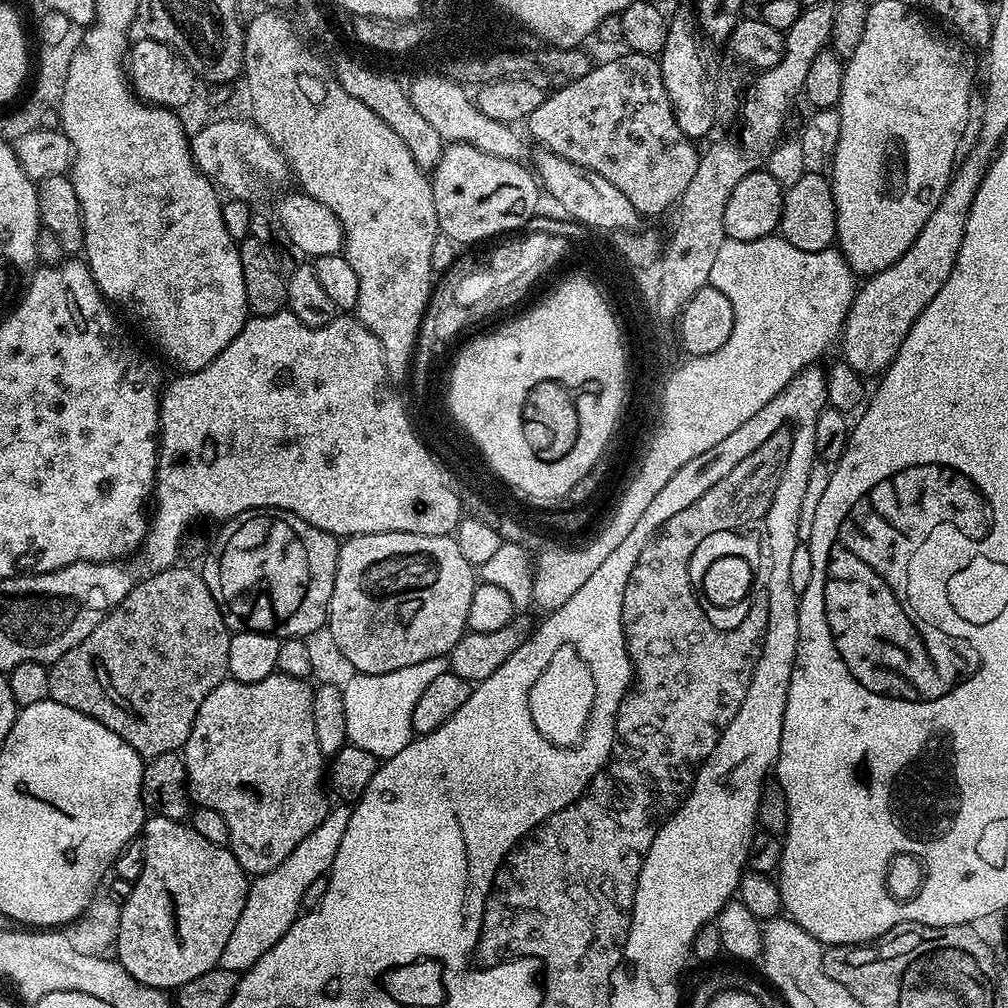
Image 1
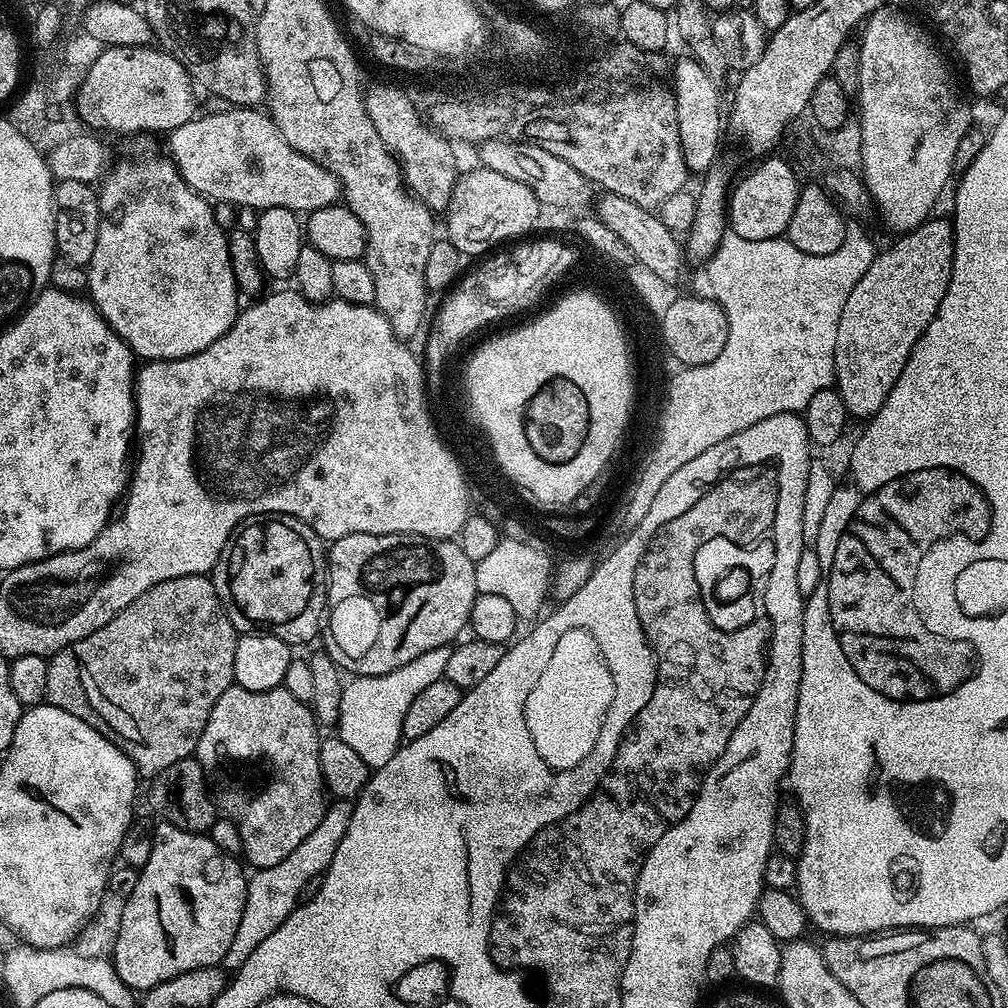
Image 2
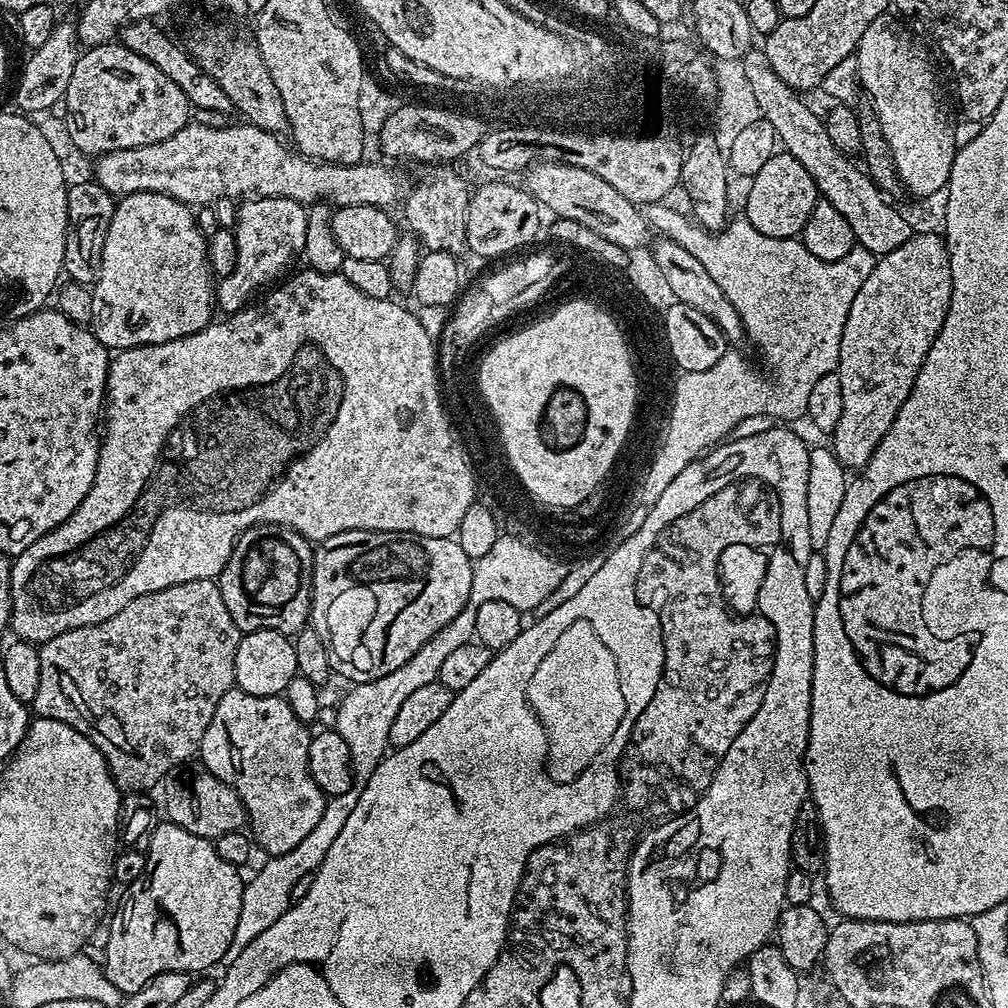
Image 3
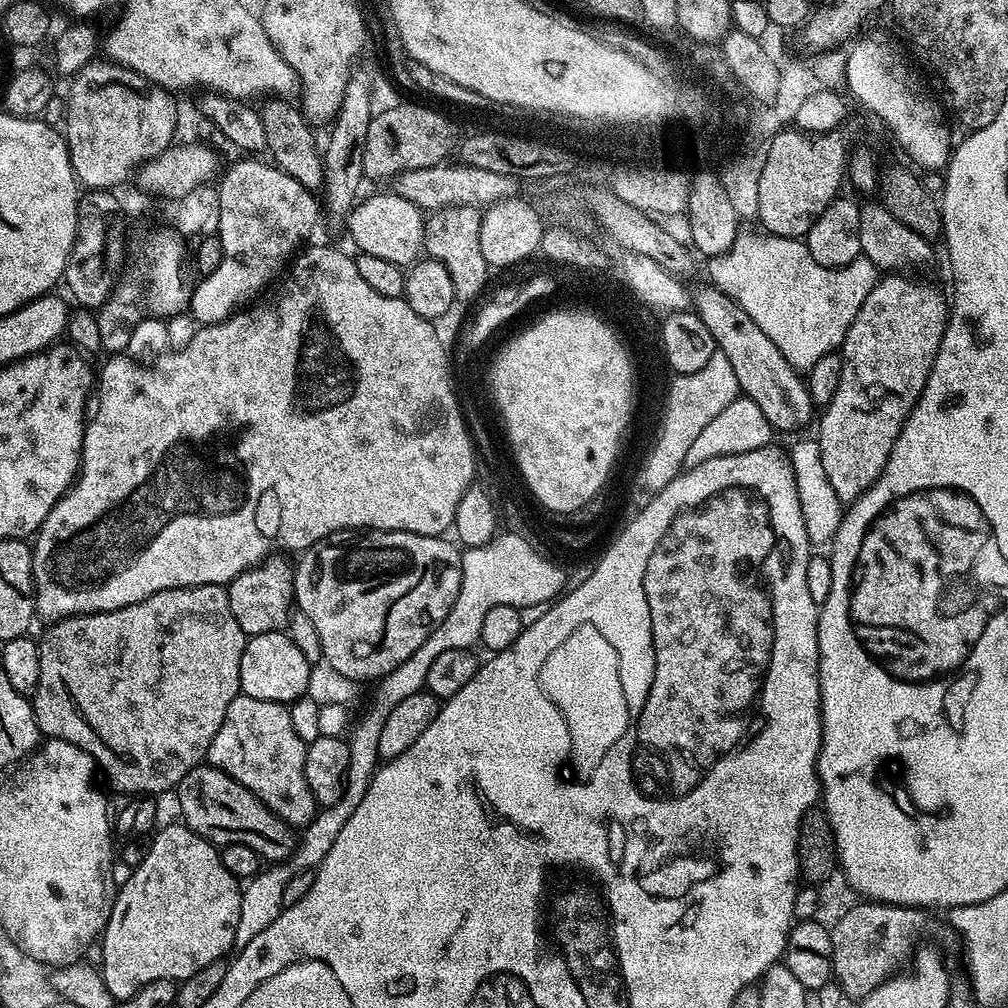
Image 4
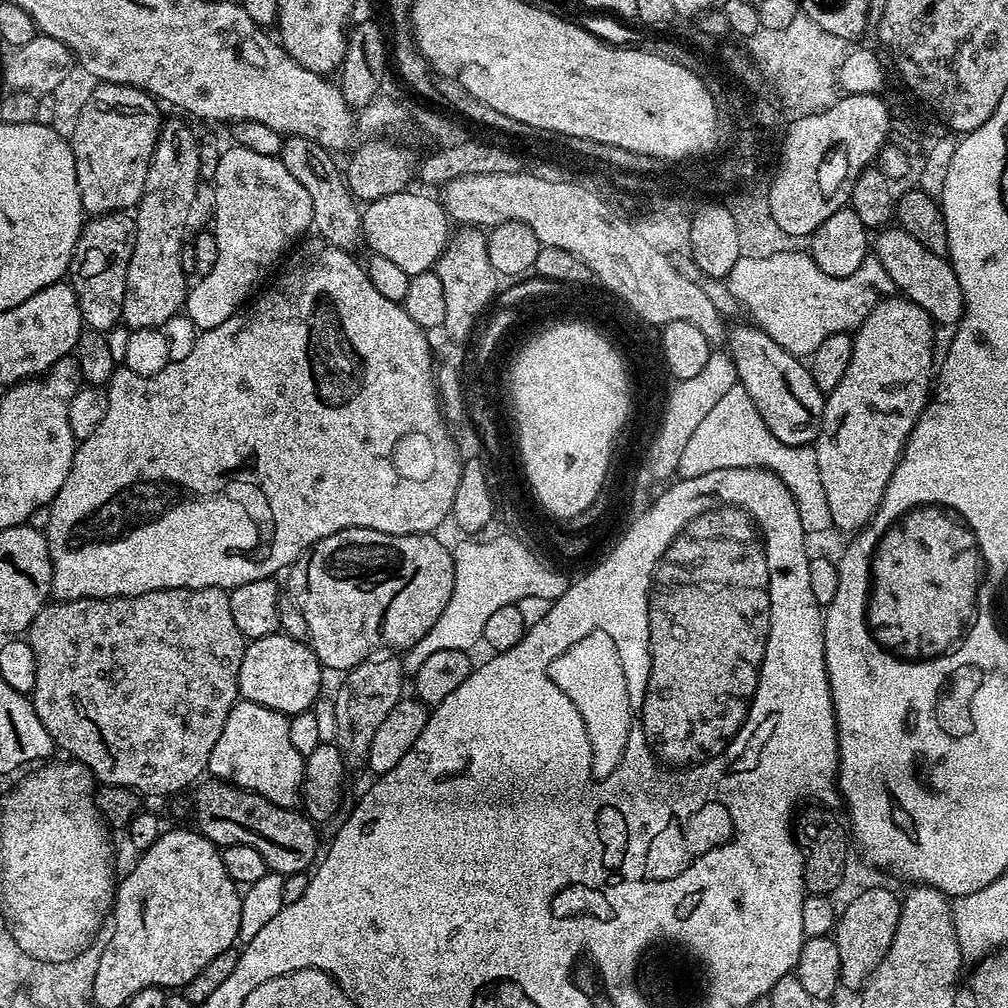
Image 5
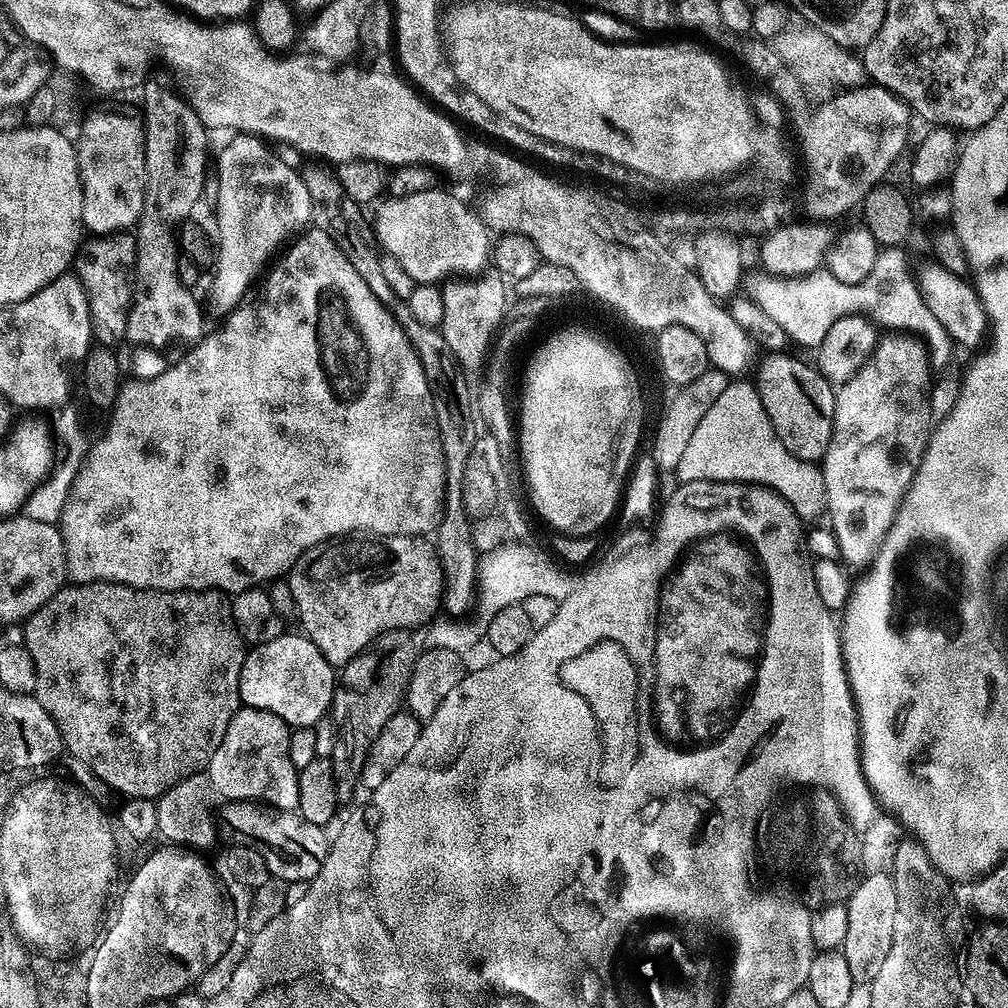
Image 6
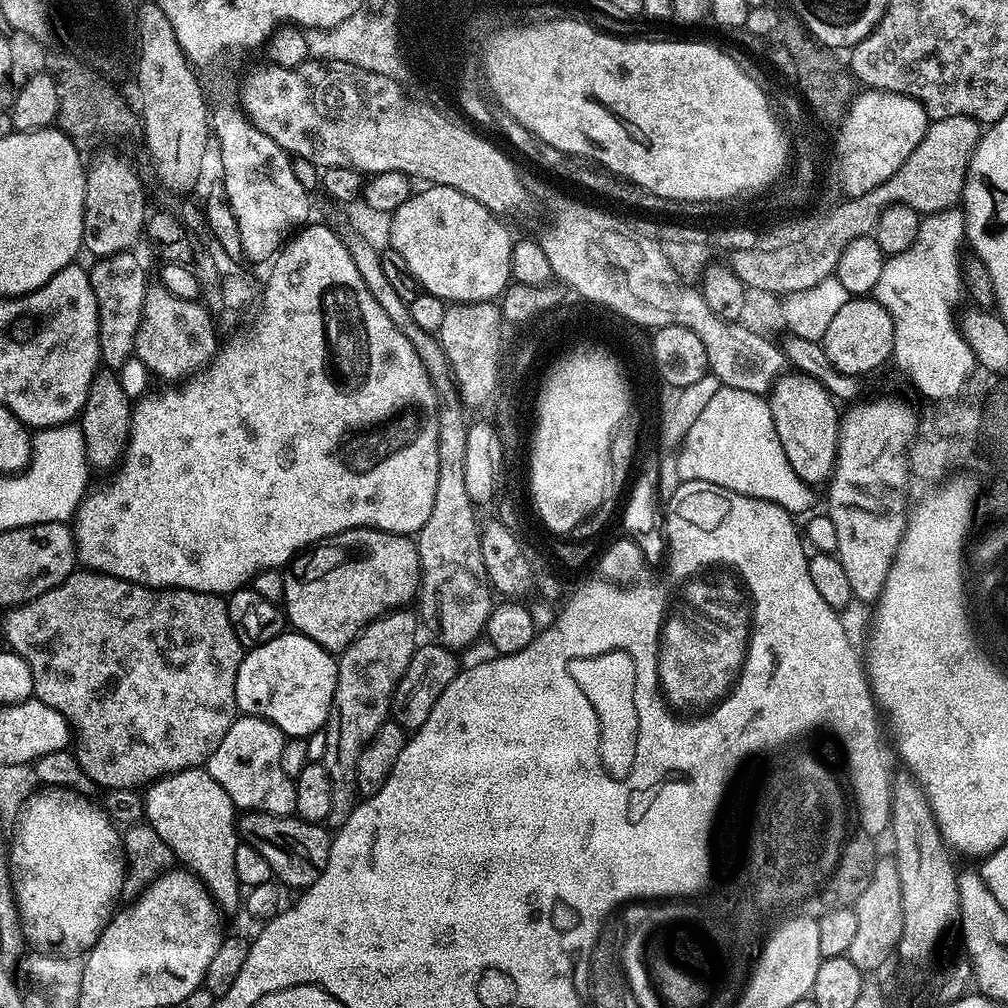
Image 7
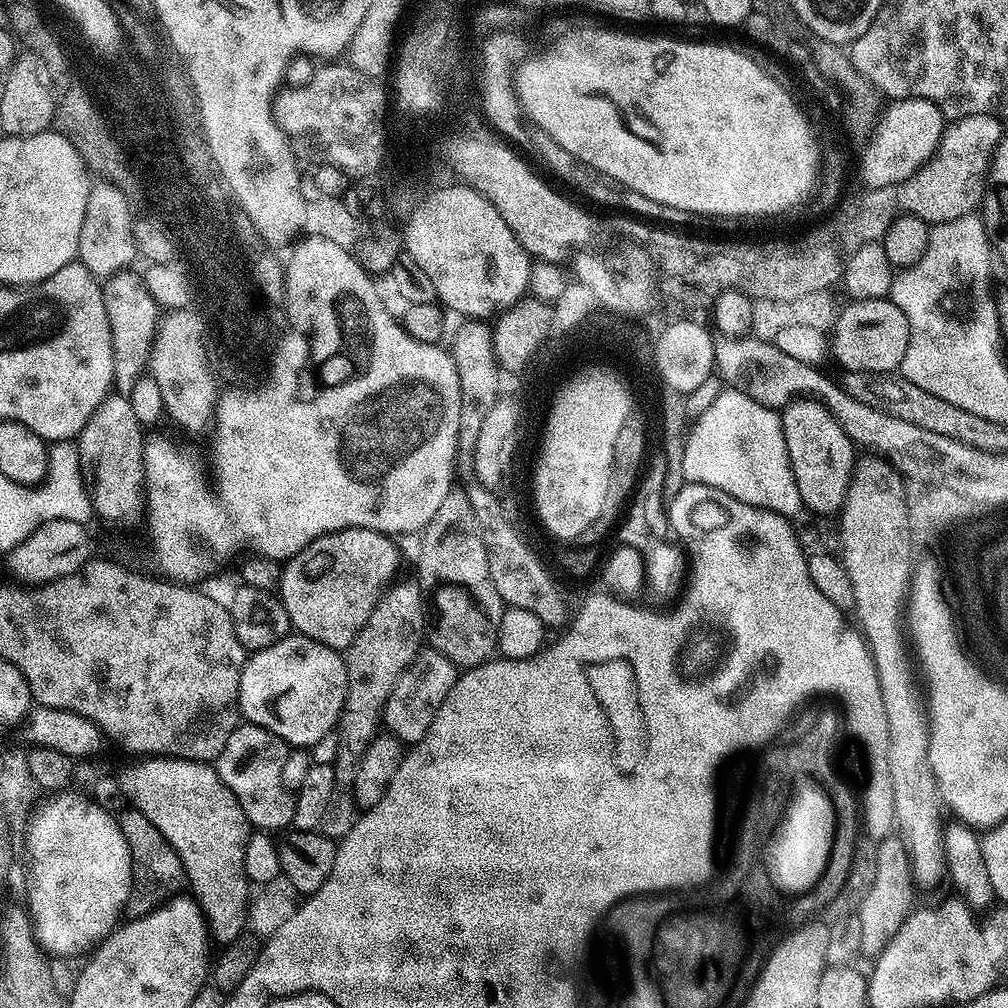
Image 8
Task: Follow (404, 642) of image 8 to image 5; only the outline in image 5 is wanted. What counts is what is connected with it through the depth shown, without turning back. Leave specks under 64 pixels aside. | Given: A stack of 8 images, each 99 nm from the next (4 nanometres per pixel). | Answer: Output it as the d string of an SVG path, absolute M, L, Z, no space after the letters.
M384 654L379 658L365 660L363 664L353 668L343 677L344 685L336 692L336 737L334 737L334 743L339 748L345 765L349 769L356 768L359 764L361 767L367 761L368 747L374 739L378 726L386 719L386 714L390 714L390 710L394 710L394 706L402 698L403 692L400 691L404 688L406 673L403 663L399 659L395 660L392 656L395 655Z

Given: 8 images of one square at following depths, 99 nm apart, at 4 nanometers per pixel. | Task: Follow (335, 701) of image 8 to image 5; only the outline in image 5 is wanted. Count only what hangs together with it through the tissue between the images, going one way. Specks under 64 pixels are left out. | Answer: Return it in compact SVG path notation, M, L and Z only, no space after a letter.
M283 634L263 636L245 647L242 666L238 670L240 696L291 718L309 711L319 698L320 672L321 662L305 641Z

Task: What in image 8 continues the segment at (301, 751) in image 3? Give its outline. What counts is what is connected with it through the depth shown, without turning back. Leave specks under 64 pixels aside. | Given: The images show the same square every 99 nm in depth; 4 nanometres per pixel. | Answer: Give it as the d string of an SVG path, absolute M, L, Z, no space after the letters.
M241 722L236 725L234 734L226 738L222 754L215 758L216 773L232 791L234 798L238 798L238 806L242 806L253 829L276 834L279 828L287 829L292 823L296 801L293 793L282 782L282 766L286 763L289 751L289 745L270 730L257 724Z

